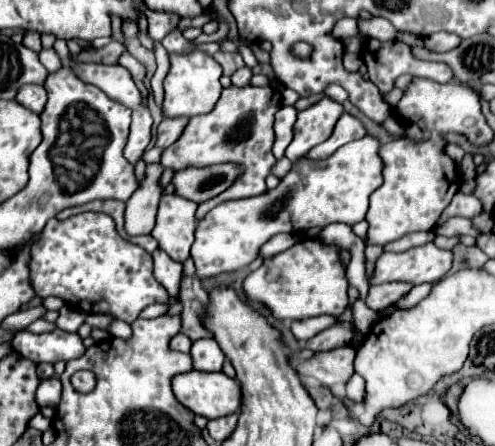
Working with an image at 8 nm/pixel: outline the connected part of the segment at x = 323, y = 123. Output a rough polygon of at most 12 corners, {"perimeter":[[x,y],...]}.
{"perimeter":[[322,98],[298,112],[286,158],[296,162],[326,142],[342,104]]}

